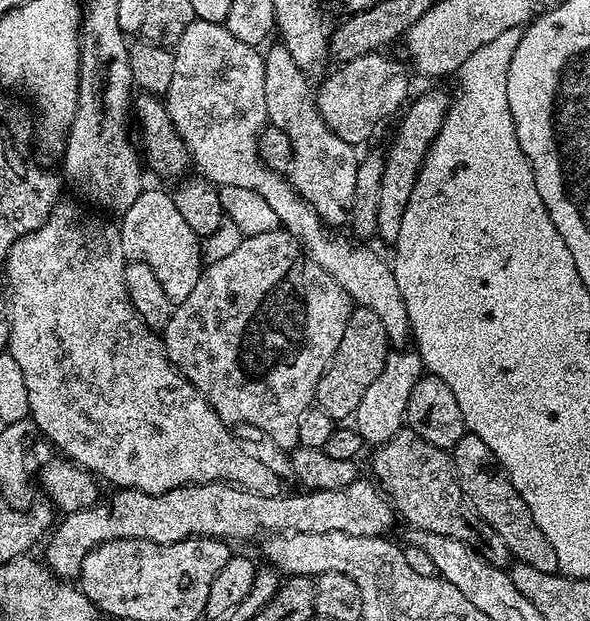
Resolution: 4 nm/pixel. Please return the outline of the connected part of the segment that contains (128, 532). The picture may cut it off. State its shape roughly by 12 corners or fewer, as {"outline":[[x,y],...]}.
{"outline":[[373,481],[265,498],[229,482],[118,488],[65,515],[44,562],[74,580],[117,538],[161,546],[329,530],[381,538]]}

